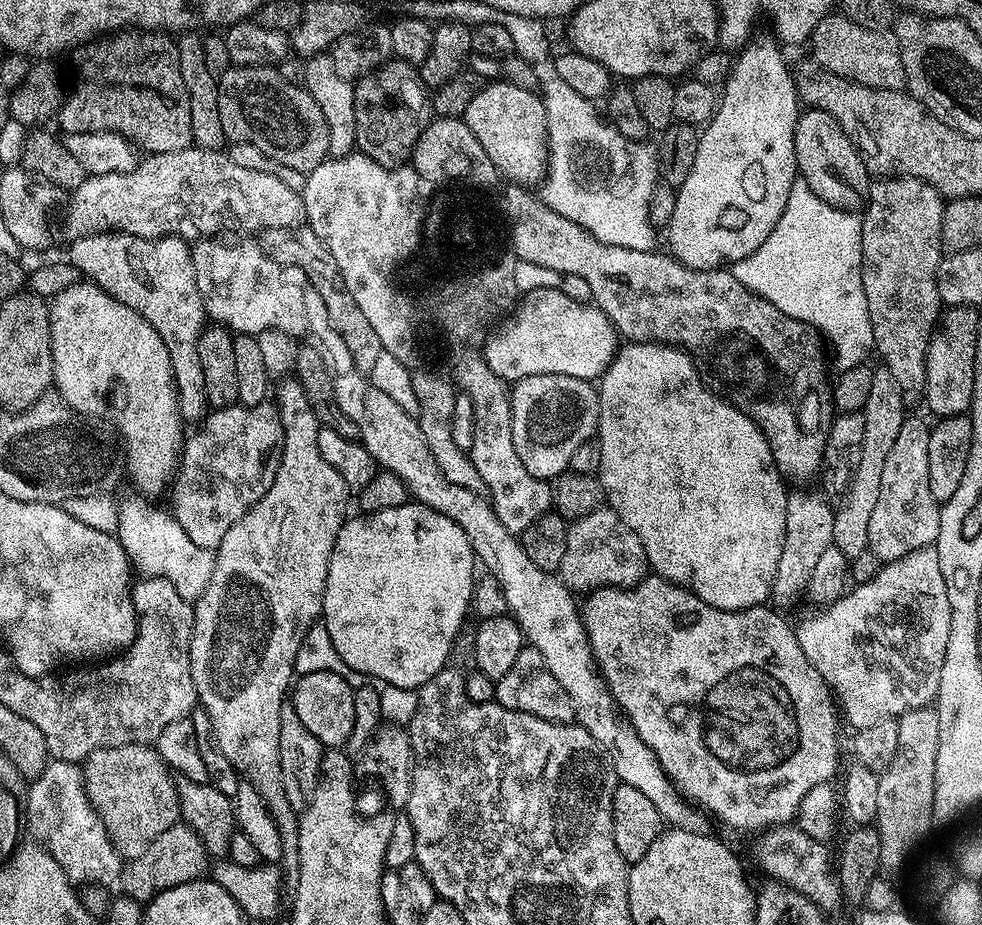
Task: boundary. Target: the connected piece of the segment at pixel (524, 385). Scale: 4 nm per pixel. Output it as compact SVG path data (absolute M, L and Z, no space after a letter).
M534 374L533 376L523 376L521 380L515 381L510 388L510 399L512 401L512 437L514 438L514 450L518 450L518 458L522 458L522 466L526 466L526 470L530 470L530 474L534 474L540 480L551 481L562 472L569 471L568 463L574 454L574 450L578 450L578 446L582 446L582 442L593 439L597 435L598 425L600 423L600 398L597 389L591 383L582 378L570 378L566 374Z

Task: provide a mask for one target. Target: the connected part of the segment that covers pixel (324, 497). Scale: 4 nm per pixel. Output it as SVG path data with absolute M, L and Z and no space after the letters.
M295 378L281 379L279 384L280 389L277 392L275 389L274 392L274 403L276 411L280 413L280 422L284 431L284 445L282 446L282 458L278 466L278 474L274 474L274 482L270 486L270 490L266 490L264 497L249 512L242 514L242 518L238 518L238 522L234 522L234 526L230 526L230 530L226 530L226 538L222 538L222 542L214 549L216 557L214 574L210 574L210 582L206 586L206 590L194 604L196 617L194 618L194 630L192 631L192 641L190 642L190 674L194 678L196 699L199 707L204 708L206 714L210 714L212 736L216 740L218 750L222 750L222 754L226 754L226 758L235 766L236 771L256 787L256 792L268 804L268 809L278 826L279 833L282 834L282 854L284 855L282 867L284 875L288 878L294 878L300 872L300 855L298 854L300 821L298 813L290 806L290 802L286 802L286 794L282 786L282 774L280 773L280 763L278 762L280 708L286 703L286 697L290 692L290 685L294 680L298 650L302 646L310 626L321 619L324 611L324 587L326 586L326 574L328 573L328 559L334 550L334 542L338 538L338 530L343 526L346 517L349 515L348 496L350 497L350 489L346 486L346 482L342 482L342 474L338 474L338 470L334 470L334 466L330 466L330 462L326 462L326 458L322 458L322 454L318 454L318 434L322 425L316 419L314 410L306 398L304 387Z

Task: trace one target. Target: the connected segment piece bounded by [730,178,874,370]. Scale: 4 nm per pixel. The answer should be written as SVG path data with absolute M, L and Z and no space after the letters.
M798 178L794 182L794 186L790 186L790 198L786 198L786 210L782 210L782 216L778 218L778 226L774 226L774 230L770 230L770 238L766 238L766 242L762 242L762 246L758 246L758 250L754 250L754 254L740 259L730 268L732 276L742 282L753 295L760 297L767 304L773 304L784 316L807 324L809 329L815 330L817 333L820 331L832 343L837 369L840 370L865 363L869 359L868 352L870 356L874 348L874 330L870 326L870 310L866 306L866 294L862 290L862 266L860 265L862 262L862 226L860 221L861 217L856 212L843 212L841 208L835 208L822 202L822 198L818 198L818 194L814 194L814 190L810 190L810 186L806 186L806 182Z

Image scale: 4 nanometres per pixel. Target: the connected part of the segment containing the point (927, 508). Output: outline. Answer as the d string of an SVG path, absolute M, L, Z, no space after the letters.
M909 415L902 422L902 430L898 430L898 438L894 442L890 454L886 454L886 466L882 469L882 486L878 490L878 503L874 505L874 514L870 514L870 538L868 539L868 547L872 553L876 555L881 562L897 560L906 554L910 554L919 548L926 548L935 545L938 538L938 530L940 529L940 510L941 505L934 498L934 494L930 494L930 424L929 421L919 420L918 417Z

